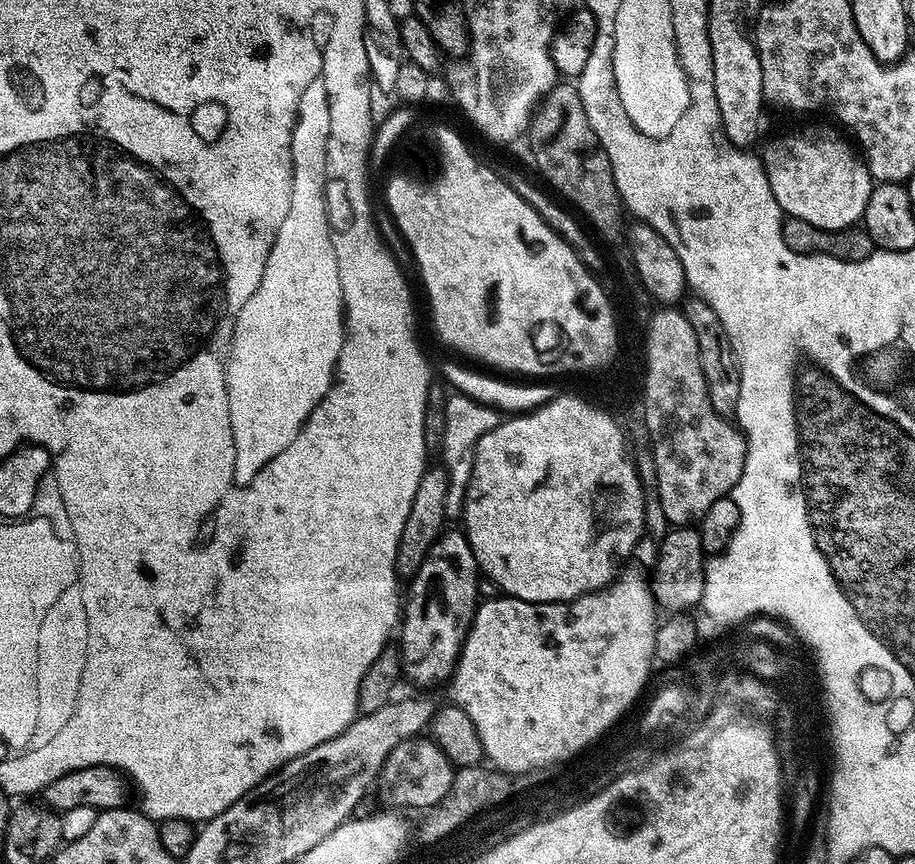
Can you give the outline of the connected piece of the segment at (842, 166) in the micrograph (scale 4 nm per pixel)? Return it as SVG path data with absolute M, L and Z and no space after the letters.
M788 136L784 144L776 144L762 152L764 170L768 173L768 181L781 212L791 218L802 218L802 222L810 222L810 226L835 232L861 223L874 181L857 149L845 140L835 140L832 136Z

